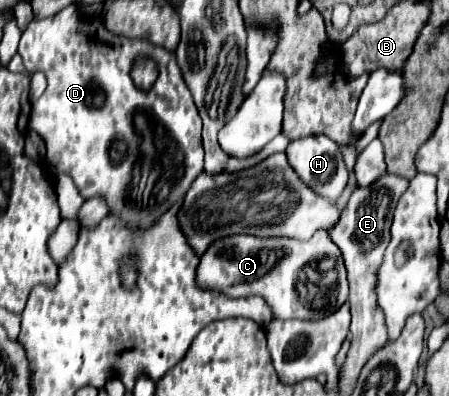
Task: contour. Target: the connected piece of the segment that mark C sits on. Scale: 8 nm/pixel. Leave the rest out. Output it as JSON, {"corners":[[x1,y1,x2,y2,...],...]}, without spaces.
{"corners":[[317,231,307,241,297,239,285,239,285,237,273,237,273,239,261,239,253,235,231,235,217,239,205,255,201,255,201,263,197,267,197,283,199,287,221,291,229,297,249,297,249,295,261,295,273,315,277,319,293,319,297,315,297,275,299,271,311,261,311,259,323,259,323,257,335,257,339,263,339,301,345,301,345,295,349,291,347,285,347,273,341,259,339,247,329,239,327,231]]}

